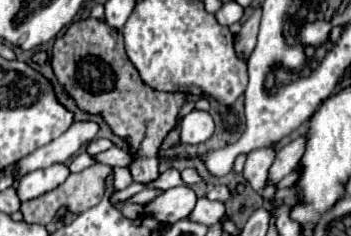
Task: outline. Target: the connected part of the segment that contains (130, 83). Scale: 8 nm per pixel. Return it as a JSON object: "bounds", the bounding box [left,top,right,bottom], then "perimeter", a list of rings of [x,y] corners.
{"bounds":[51,17,185,185],"perimeter":[[[89,17],[85,21],[75,21],[73,25],[69,25],[69,29],[61,37],[57,37],[55,47],[53,47],[51,67],[53,67],[55,75],[59,77],[61,85],[69,91],[69,95],[77,101],[77,105],[83,111],[101,113],[115,135],[129,139],[129,151],[135,155],[135,159],[129,167],[133,173],[133,179],[137,183],[145,183],[145,185],[153,183],[159,177],[159,165],[155,163],[155,155],[159,153],[159,145],[165,139],[165,135],[173,129],[177,113],[185,101],[185,95],[183,93],[175,93],[175,95],[163,93],[163,91],[155,91],[149,85],[145,85],[143,79],[139,77],[135,65],[125,55],[121,31],[115,31],[105,21],[99,21],[93,17]]]}

